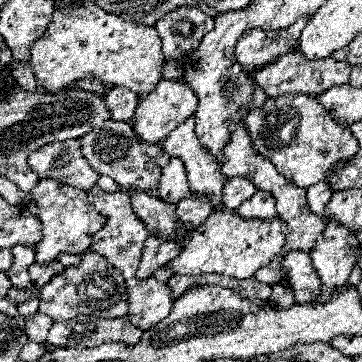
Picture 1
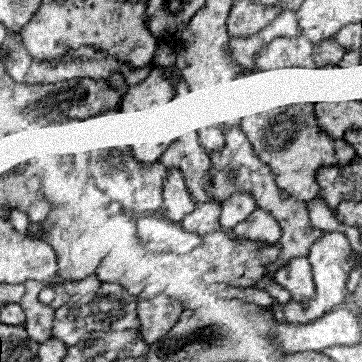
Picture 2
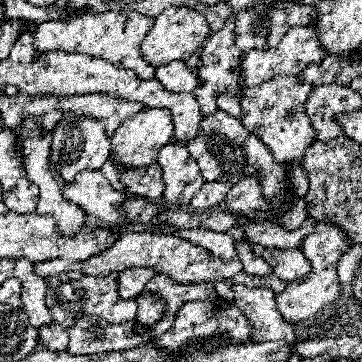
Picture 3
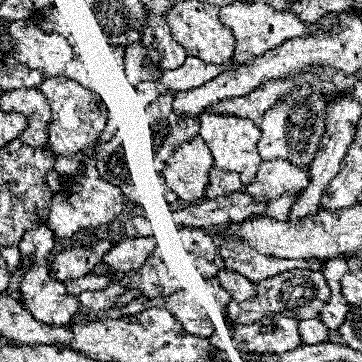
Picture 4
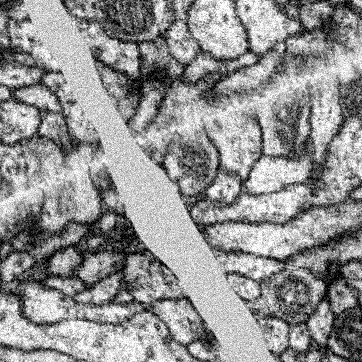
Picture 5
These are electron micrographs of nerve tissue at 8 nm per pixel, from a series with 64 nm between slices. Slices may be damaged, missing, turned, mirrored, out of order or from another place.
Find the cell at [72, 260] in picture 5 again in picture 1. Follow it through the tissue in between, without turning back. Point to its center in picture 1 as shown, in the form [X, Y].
[297, 265]

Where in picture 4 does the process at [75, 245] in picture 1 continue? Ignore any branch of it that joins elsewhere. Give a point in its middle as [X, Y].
[343, 114]

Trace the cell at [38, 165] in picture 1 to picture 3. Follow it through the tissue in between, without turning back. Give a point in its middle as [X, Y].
[79, 143]

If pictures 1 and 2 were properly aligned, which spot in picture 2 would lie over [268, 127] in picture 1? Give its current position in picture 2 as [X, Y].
[267, 138]

